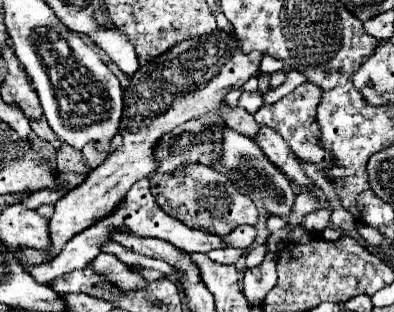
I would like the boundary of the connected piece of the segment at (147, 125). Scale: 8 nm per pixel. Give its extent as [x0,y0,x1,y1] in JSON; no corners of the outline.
[16,28,262,266]

